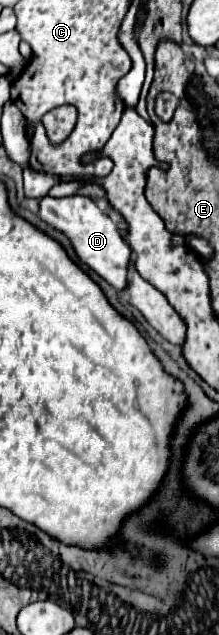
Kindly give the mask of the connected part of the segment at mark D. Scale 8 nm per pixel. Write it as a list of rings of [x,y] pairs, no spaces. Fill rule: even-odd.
[[[71,195],[63,199],[43,197],[39,205],[39,215],[45,223],[63,231],[71,239],[79,259],[87,263],[93,271],[97,271],[109,285],[119,291],[127,289],[127,265],[131,259],[131,247],[123,241],[123,237],[119,237],[117,225],[99,211],[95,201],[81,195]]]

